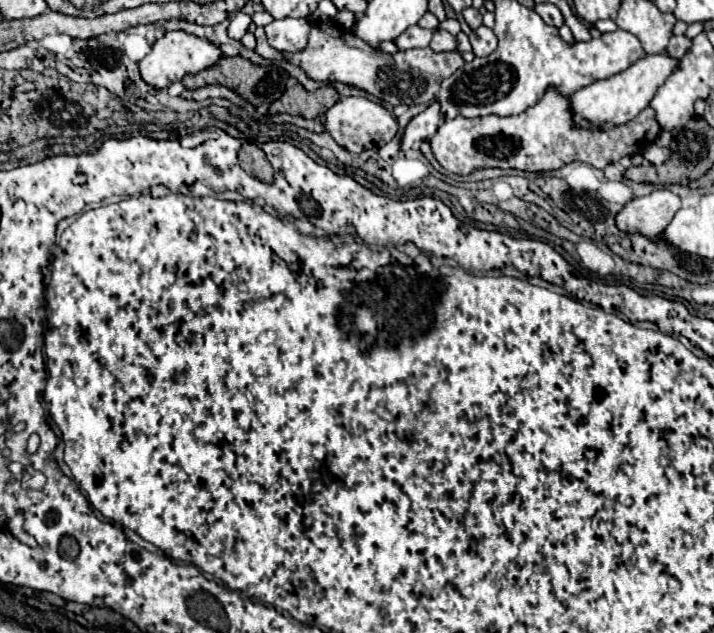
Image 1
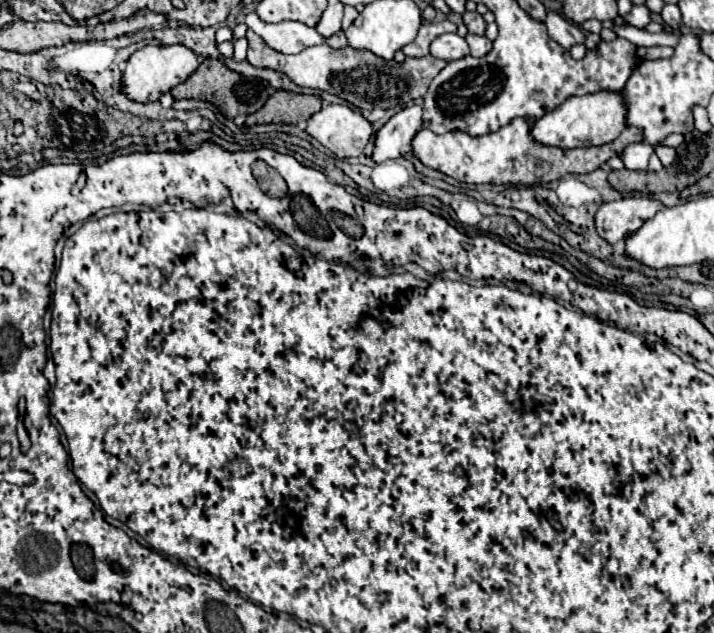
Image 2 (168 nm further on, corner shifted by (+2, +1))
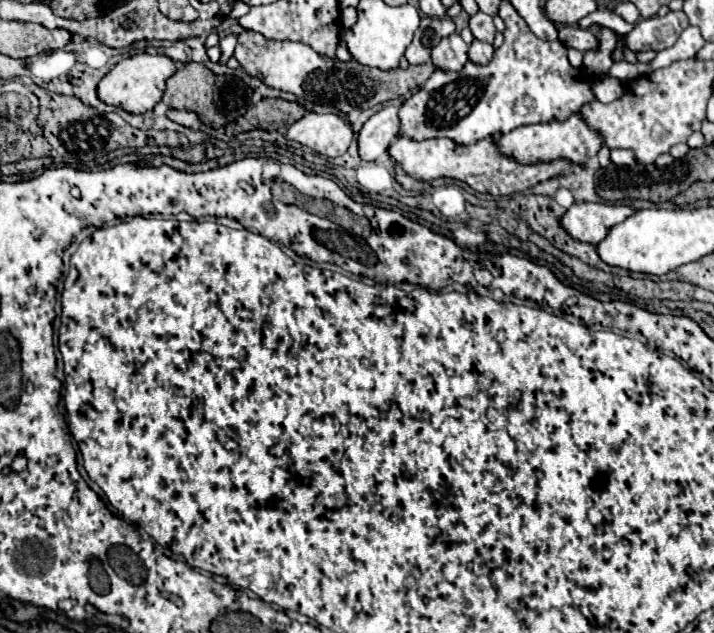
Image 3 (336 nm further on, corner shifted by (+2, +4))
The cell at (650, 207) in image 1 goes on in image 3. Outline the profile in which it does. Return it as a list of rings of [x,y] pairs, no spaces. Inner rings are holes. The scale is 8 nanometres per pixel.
[[[574,203],[562,217],[560,227],[576,241],[600,243],[608,235],[610,227],[622,223],[634,211],[626,205],[608,203]]]

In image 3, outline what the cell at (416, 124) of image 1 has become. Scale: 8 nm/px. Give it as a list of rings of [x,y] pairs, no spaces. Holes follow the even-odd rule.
[[[384,107],[374,113],[358,131],[358,155],[364,161],[376,161],[386,155],[388,143],[398,135],[398,107]]]

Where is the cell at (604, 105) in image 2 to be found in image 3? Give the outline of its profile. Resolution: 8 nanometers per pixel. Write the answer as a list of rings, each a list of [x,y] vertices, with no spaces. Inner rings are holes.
[[[576,113],[570,119],[566,119],[564,123],[552,121],[552,123],[518,127],[506,135],[500,135],[496,139],[496,145],[498,145],[498,151],[502,157],[514,159],[516,163],[522,163],[522,165],[548,163],[548,161],[556,161],[556,159],[566,159],[566,161],[572,161],[574,165],[586,165],[586,161],[600,151],[602,139],[592,129],[588,129],[588,125]]]

